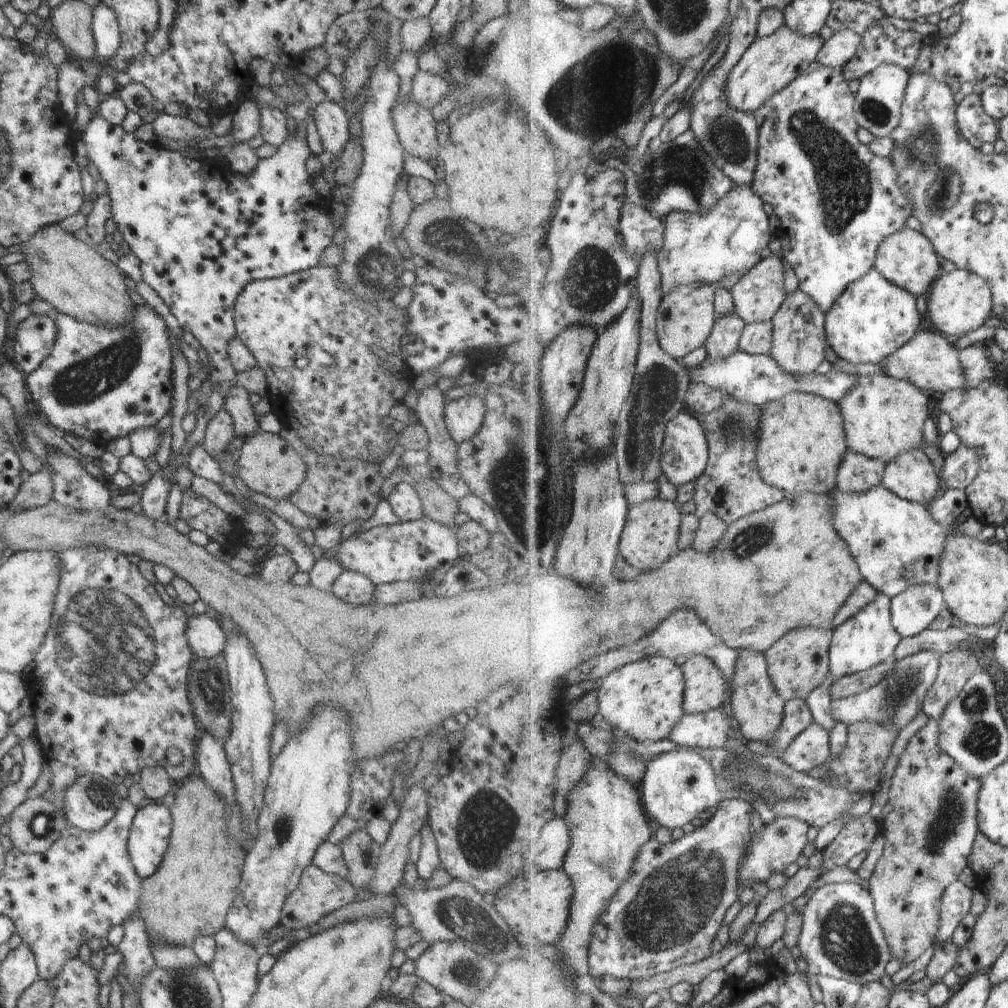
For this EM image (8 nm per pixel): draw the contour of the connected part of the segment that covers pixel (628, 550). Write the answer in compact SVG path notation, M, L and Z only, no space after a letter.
M656 498L644 504L636 504L631 508L628 525L620 544L621 556L624 556L638 570L654 570L672 560L672 556L680 554L680 538L683 535L683 520L681 505Z

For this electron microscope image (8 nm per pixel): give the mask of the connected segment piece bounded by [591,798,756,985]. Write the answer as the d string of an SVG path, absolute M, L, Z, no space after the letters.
M724 800L716 814L694 832L672 843L663 844L657 839L648 842L636 864L636 872L632 872L632 878L616 894L612 906L604 912L604 918L596 928L592 942L591 976L598 985L604 976L630 982L652 979L714 955L713 945L725 926L726 914L740 900L740 868L743 868L754 844L754 812L754 806L746 800Z

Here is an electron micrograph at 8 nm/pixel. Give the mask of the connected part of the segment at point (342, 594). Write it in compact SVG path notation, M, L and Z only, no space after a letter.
M344 571L334 580L331 592L343 602L361 606L373 603L374 586L364 574Z

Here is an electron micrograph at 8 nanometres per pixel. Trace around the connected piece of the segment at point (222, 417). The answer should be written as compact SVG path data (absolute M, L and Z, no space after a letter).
M222 407L222 410L212 416L208 422L202 448L206 450L206 454L210 458L214 459L216 454L227 452L226 448L235 437L233 420L230 418L230 414L226 412L226 408Z

